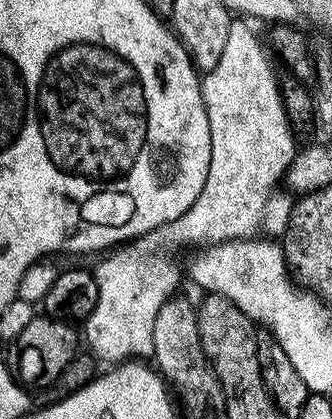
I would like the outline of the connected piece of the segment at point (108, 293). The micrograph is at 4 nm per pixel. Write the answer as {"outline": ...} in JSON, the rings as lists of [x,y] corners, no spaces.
{"outline":[[[245,20],[230,21],[223,56],[219,56],[219,64],[204,75],[201,83],[211,128],[211,164],[207,180],[203,180],[203,192],[195,196],[195,204],[183,216],[140,239],[135,252],[112,253],[115,255],[93,270],[99,284],[99,304],[95,304],[95,312],[83,323],[83,342],[98,359],[106,358],[109,364],[152,355],[152,332],[159,308],[178,293],[181,274],[183,278],[182,267],[180,270],[167,255],[157,253],[176,246],[204,248],[220,242],[236,242],[252,235],[261,222],[261,209],[269,189],[284,179],[293,162],[294,127],[285,114],[279,74],[273,71],[266,47],[263,42],[261,47],[256,32],[248,24]]]}

